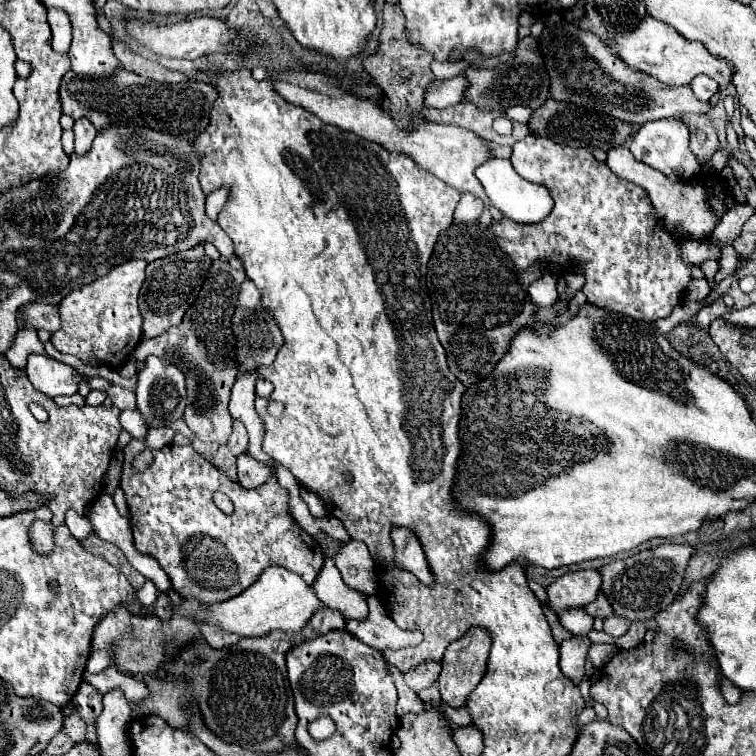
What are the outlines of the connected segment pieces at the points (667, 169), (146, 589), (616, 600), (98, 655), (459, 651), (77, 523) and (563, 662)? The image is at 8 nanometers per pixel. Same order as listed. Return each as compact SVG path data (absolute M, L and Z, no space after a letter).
M665 118L665 120L653 120L645 122L631 140L629 150L633 150L633 156L647 166L659 170L671 180L691 180L699 174L699 162L693 158L693 152L689 150L689 128L677 118Z
M147 580L141 590L137 590L137 600L141 604L153 604L157 600L157 588L155 588L155 584L151 580Z
M661 544L655 550L641 550L625 560L609 562L601 568L603 586L601 590L607 594L617 616L633 620L649 620L659 610L665 610L681 590L683 574L689 558L693 556L693 548L689 544Z
M95 650L95 652L91 652L91 656L89 656L87 672L97 674L97 672L105 670L107 666L111 666L111 662L113 662L113 654L109 654L109 650Z
M471 628L467 630L459 640L451 642L443 654L443 670L439 676L441 686L441 698L445 704L459 708L465 704L467 696L475 690L475 686L481 682L485 670L487 670L487 656L491 650L491 636L485 628Z
M73 510L67 514L67 528L71 530L71 534L77 538L77 540L83 540L85 536L93 534L93 528L91 528L91 522L85 520L85 516L77 516Z
M571 636L563 640L559 646L561 646L561 660L559 660L561 670L575 684L579 684L585 676L585 660L587 660L587 650L591 646L591 640L587 636Z

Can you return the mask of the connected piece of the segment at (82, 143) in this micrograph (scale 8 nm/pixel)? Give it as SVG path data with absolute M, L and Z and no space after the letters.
M79 118L73 130L75 130L75 154L83 154L93 144L97 130L89 118Z

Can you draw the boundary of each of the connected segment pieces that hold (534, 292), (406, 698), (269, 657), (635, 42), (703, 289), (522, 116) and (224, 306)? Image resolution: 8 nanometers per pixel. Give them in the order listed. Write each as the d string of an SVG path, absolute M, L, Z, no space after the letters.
M545 272L539 280L535 280L529 286L529 294L531 294L533 302L537 304L537 308L551 306L559 298L559 294L557 294L557 278L559 278L559 274Z
M389 666L389 668L391 668L391 674L393 674L393 678L395 678L395 686L397 686L397 690L399 690L397 714L399 714L399 716L409 714L409 712L419 714L421 710L425 710L425 702L417 696L417 692L415 692L415 690L411 690L411 688L405 684L403 674L401 674L397 668L393 668L393 666Z
M323 608L317 614L311 616L311 620L305 624L305 630L297 632L293 638L293 632L281 632L281 630L271 630L265 636L257 636L257 638L241 638L237 644L215 650L211 648L205 640L195 640L191 642L191 648L183 650L173 662L169 662L169 678L167 680L159 680L153 678L151 674L145 674L143 682L149 690L149 696L135 700L131 704L131 720L139 718L143 714L155 714L161 716L167 724L175 726L175 728L183 728L187 730L189 724L189 700L195 698L203 720L207 722L207 726L225 742L229 744L251 744L251 750L259 750L259 752L281 752L287 750L291 746L299 746L295 740L295 726L297 726L297 714L293 708L293 692L287 680L287 666L285 666L285 654L289 648L293 648L293 644L299 644L303 640L311 640L317 638L329 630L343 630L345 628L345 618L341 614L337 614L331 608Z
M649 14L645 20L641 20L641 24L635 30L617 32L611 48L617 52L617 56L623 58L623 62L629 68L641 70L641 72L645 72L645 74L669 84L669 86L683 86L683 84L689 84L697 74L707 74L721 88L725 88L735 74L735 68L729 60L709 54L705 50L705 46L701 46L701 42L685 40L673 26L653 18Z
M691 278L691 282L687 284L687 298L689 298L689 300L699 302L699 300L703 300L709 292L711 292L711 288L709 288L707 278Z
M513 106L507 110L507 116L515 122L521 122L521 124L527 124L529 118L531 118L531 110L527 106Z
M227 260L213 262L205 286L201 288L197 302L185 312L179 326L171 326L165 334L151 340L141 340L135 348L135 360L145 360L149 354L159 356L165 362L173 362L187 380L187 406L185 422L203 442L219 442L225 446L231 434L231 414L227 410L229 390L237 380L239 368L235 362L235 338L231 330L231 318L235 312L235 302L239 286L245 280L245 270L235 270Z

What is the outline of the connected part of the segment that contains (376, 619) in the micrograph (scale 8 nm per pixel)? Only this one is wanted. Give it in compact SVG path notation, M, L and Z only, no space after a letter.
M369 596L369 616L365 620L347 620L347 632L357 636L361 642L375 650L399 650L417 646L423 640L419 630L403 630L399 628L383 610L383 604L377 596Z

